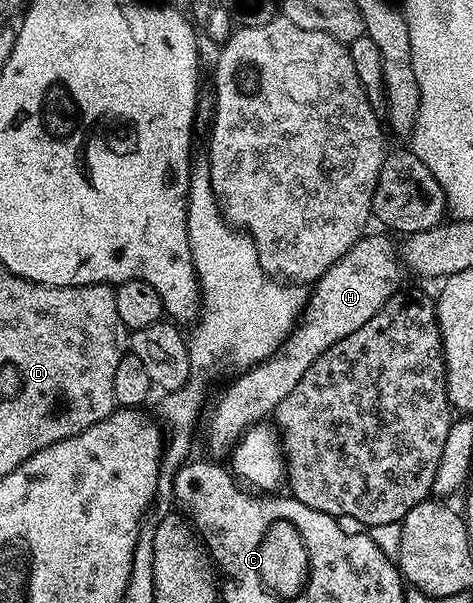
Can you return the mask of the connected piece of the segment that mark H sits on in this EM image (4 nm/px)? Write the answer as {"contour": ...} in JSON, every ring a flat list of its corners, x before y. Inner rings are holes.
{"contour":[[372,234,361,237,333,267,326,269,321,279,316,280,308,302,304,304,304,313,300,316,299,324,293,327,292,334,285,339,283,345,270,358,263,359,258,365,239,372,233,378,236,380,225,389,224,396,213,409,212,420,208,423,208,451,212,454,209,456,231,456,232,448,243,437,245,431,267,420,275,412,282,397,286,397,286,393,290,393,290,389,294,389,294,385,302,381,302,373,306,373,306,369,310,369,310,365,314,365,314,361,318,361,318,357,322,357,322,353,326,353,330,345,342,341,342,337,350,337,354,329,362,329,362,325,366,325,366,321,370,321,370,317,374,317,374,313,378,313,386,305,386,301,390,301,390,297,401,290,400,282,403,281,404,275,406,276,406,271,402,266,397,244,395,247,386,236]]}

